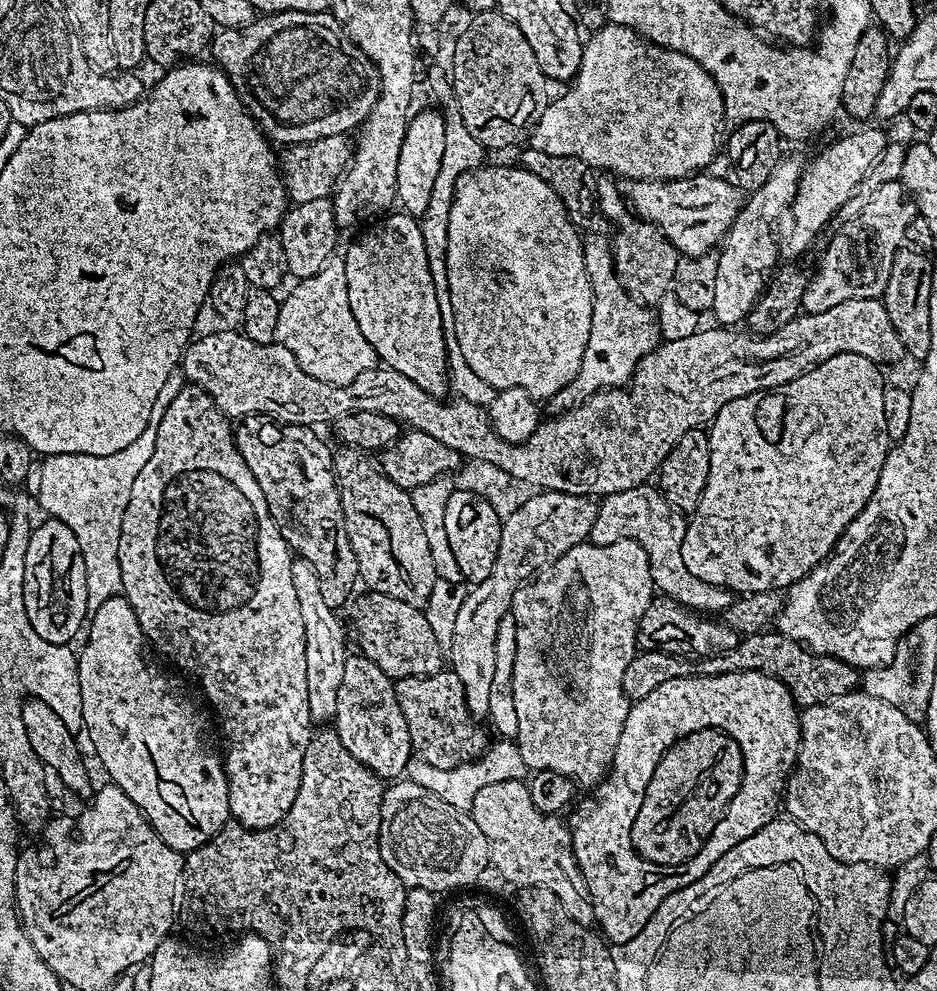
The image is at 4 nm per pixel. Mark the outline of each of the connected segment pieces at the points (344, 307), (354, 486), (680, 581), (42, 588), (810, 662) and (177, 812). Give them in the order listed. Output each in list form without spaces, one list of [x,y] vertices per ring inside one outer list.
[[[343,259],[329,260],[326,266],[322,266],[322,270],[318,270],[318,274],[293,283],[293,285],[292,293],[280,300],[276,343],[290,350],[290,354],[294,354],[298,366],[302,366],[302,370],[306,370],[310,378],[318,378],[318,382],[346,386],[354,382],[358,374],[366,374],[366,370],[377,367],[377,354],[370,342],[363,336],[351,312],[350,295],[347,293],[346,266]]]
[[[343,446],[335,449],[332,458],[346,534],[358,562],[359,579],[363,583],[365,580],[373,592],[390,594],[390,598],[398,598],[398,602],[424,610],[437,580],[434,558],[430,554],[432,544],[426,538],[411,491],[390,482],[390,478],[368,460],[371,459],[359,448]]]
[[[651,483],[640,484],[634,490],[622,490],[622,494],[610,494],[599,501],[588,540],[593,544],[613,544],[619,540],[636,540],[646,550],[650,562],[650,574],[657,593],[676,600],[697,614],[724,614],[732,605],[734,594],[729,588],[719,588],[710,582],[702,582],[686,570],[682,562],[682,538],[688,525],[685,513],[672,508],[670,502]]]
[[[45,519],[45,524],[36,524],[32,529],[32,537],[26,546],[26,578],[24,579],[24,605],[30,618],[30,626],[46,642],[71,645],[72,639],[85,627],[90,616],[88,595],[86,594],[86,561],[82,554],[82,546],[78,546],[78,538],[70,526],[61,520]]]
[[[765,630],[743,637],[740,644],[734,646],[734,650],[722,650],[722,654],[717,656],[701,656],[693,659],[691,664],[690,672],[694,676],[725,676],[731,672],[761,672],[774,676],[782,682],[782,686],[786,686],[789,697],[795,700],[801,709],[842,698],[842,694],[850,694],[861,687],[861,673],[854,666],[833,656],[812,652],[775,630]]]
[[[123,595],[112,596],[102,606],[94,609],[90,616],[90,627],[87,629],[88,641],[84,644],[84,649],[78,652],[78,667],[80,669],[80,693],[82,694],[82,714],[84,715],[83,731],[88,732],[92,739],[92,748],[96,751],[96,756],[100,759],[102,767],[108,771],[107,779],[116,784],[125,792],[137,806],[144,811],[144,816],[152,824],[152,829],[170,846],[175,852],[187,854],[202,847],[212,836],[216,835],[221,828],[229,823],[230,813],[228,811],[228,776],[224,772],[224,761],[219,751],[212,749],[212,744],[208,741],[208,724],[204,721],[204,712],[188,697],[188,692],[171,676],[168,672],[163,672],[154,661],[148,657],[149,645],[142,626],[138,622],[136,612],[132,608],[132,603]]]

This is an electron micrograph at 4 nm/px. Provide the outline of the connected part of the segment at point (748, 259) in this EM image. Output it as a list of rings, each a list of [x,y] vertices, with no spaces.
[[[781,159],[774,174],[770,174],[770,178],[766,178],[762,187],[743,201],[736,221],[728,227],[728,235],[722,241],[724,250],[718,254],[718,282],[710,309],[711,315],[716,315],[717,325],[736,326],[747,321],[749,310],[756,305],[760,293],[766,287],[766,277],[777,265],[777,237],[774,235],[774,225],[780,216],[791,208],[802,171],[801,162],[788,159]]]

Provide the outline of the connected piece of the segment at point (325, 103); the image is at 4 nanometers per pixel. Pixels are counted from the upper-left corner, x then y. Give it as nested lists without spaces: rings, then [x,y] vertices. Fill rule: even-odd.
[[[328,10],[268,14],[253,19],[251,25],[243,30],[221,31],[211,41],[210,52],[211,48],[215,67],[227,76],[245,102],[250,100],[252,94],[252,72],[258,72],[258,86],[254,92],[258,100],[256,120],[265,137],[271,138],[277,145],[280,143],[280,146],[309,144],[315,140],[325,140],[328,136],[351,133],[364,123],[374,102],[380,97],[380,79],[375,66],[360,53],[355,44],[346,39],[344,27]]]

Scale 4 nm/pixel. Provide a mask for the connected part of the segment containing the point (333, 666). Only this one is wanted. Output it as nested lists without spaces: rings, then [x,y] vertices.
[[[296,558],[292,562],[294,591],[298,593],[298,610],[302,610],[302,630],[306,630],[306,696],[313,721],[335,721],[338,710],[338,690],[342,686],[342,670],[350,649],[344,645],[344,628],[340,625],[337,609],[331,608],[322,598],[318,586],[318,574],[307,558]]]

